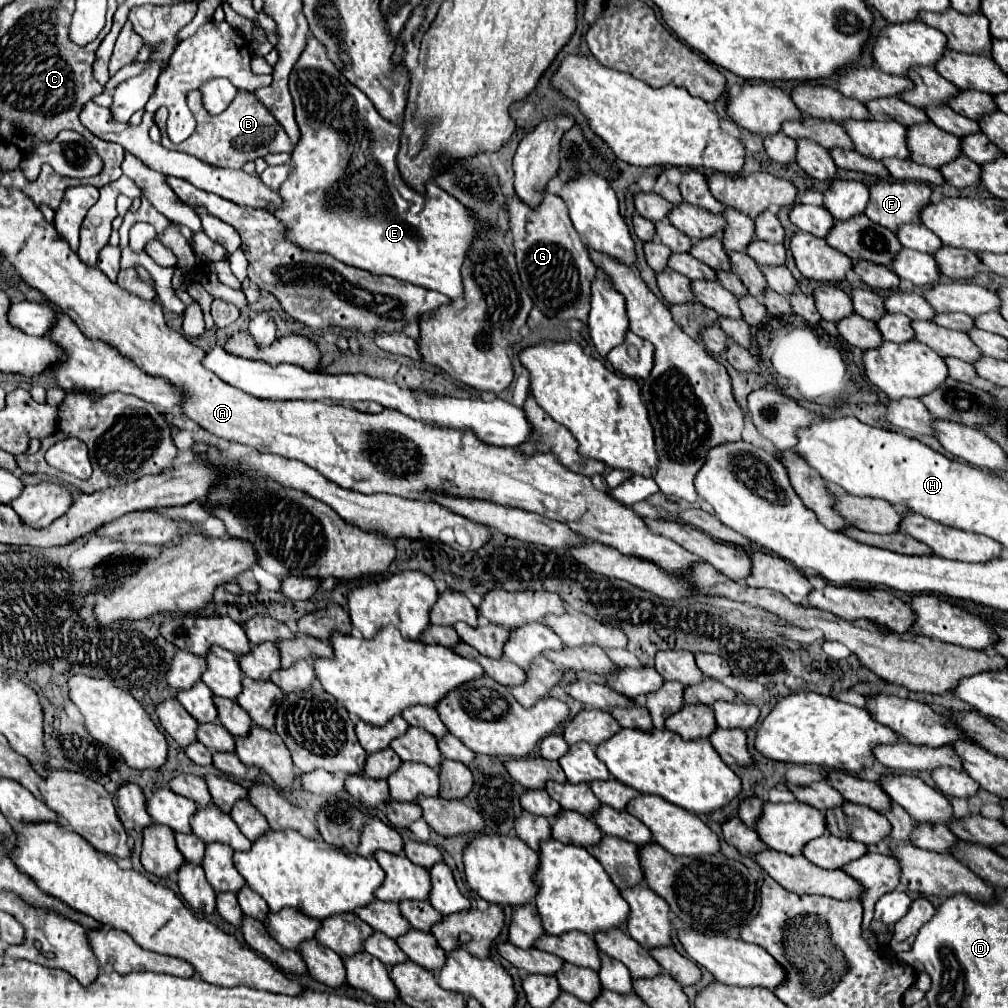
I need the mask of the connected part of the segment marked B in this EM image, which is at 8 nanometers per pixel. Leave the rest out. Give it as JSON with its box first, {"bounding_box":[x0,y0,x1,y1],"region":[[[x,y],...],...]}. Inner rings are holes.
{"bounding_box":[154,90,294,170],"region":[[[244,90],[238,92],[236,98],[232,100],[232,104],[220,116],[208,116],[208,112],[204,112],[204,104],[200,100],[200,94],[188,94],[188,108],[192,110],[192,114],[196,118],[196,130],[182,144],[170,142],[170,138],[166,134],[168,110],[160,108],[154,114],[154,122],[158,124],[160,132],[164,134],[162,146],[166,146],[170,150],[180,150],[180,152],[192,154],[208,164],[214,164],[214,166],[236,168],[236,170],[242,168],[246,162],[256,160],[260,156],[276,154],[276,152],[292,152],[292,148],[294,148],[292,142],[288,140],[288,134],[284,132],[284,128],[280,128],[276,118],[272,118],[272,114],[254,98],[252,92],[244,92]],[[234,142],[236,142],[236,148],[234,148]]]}

